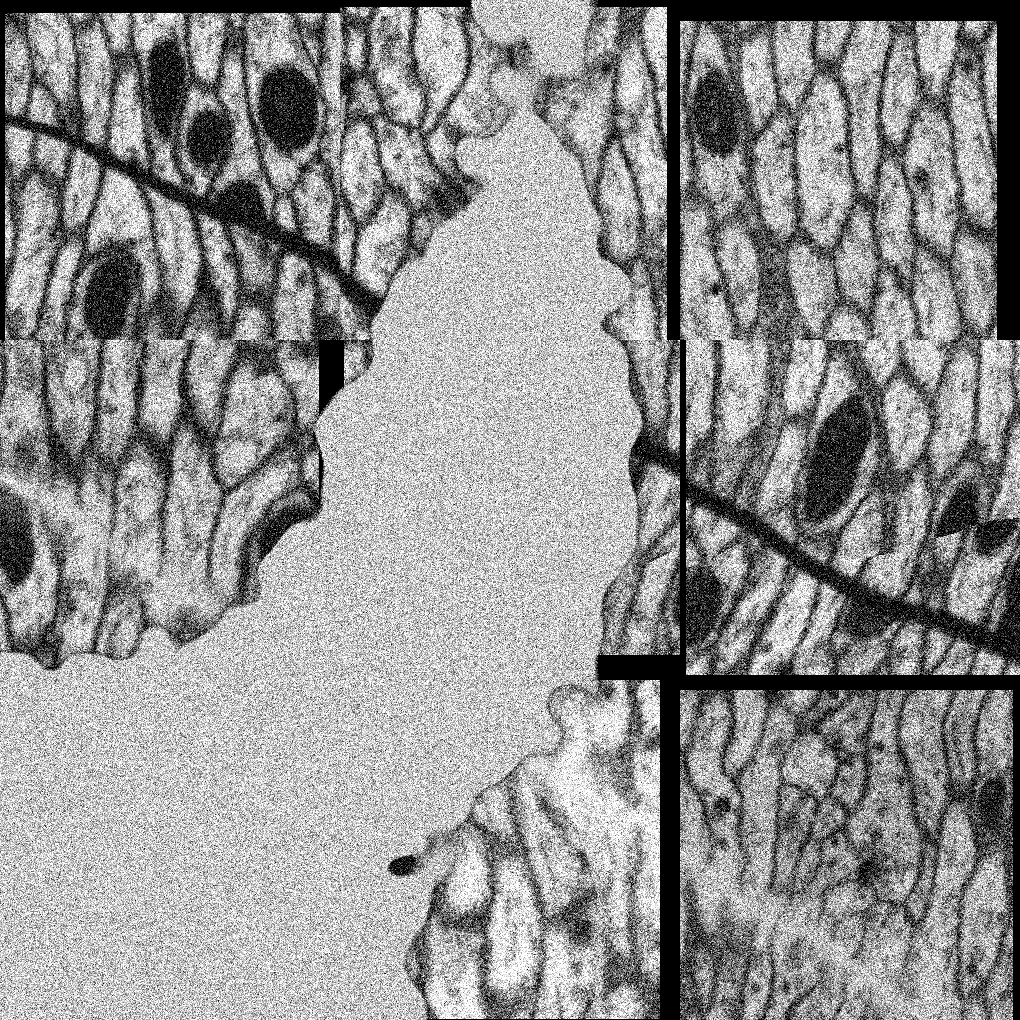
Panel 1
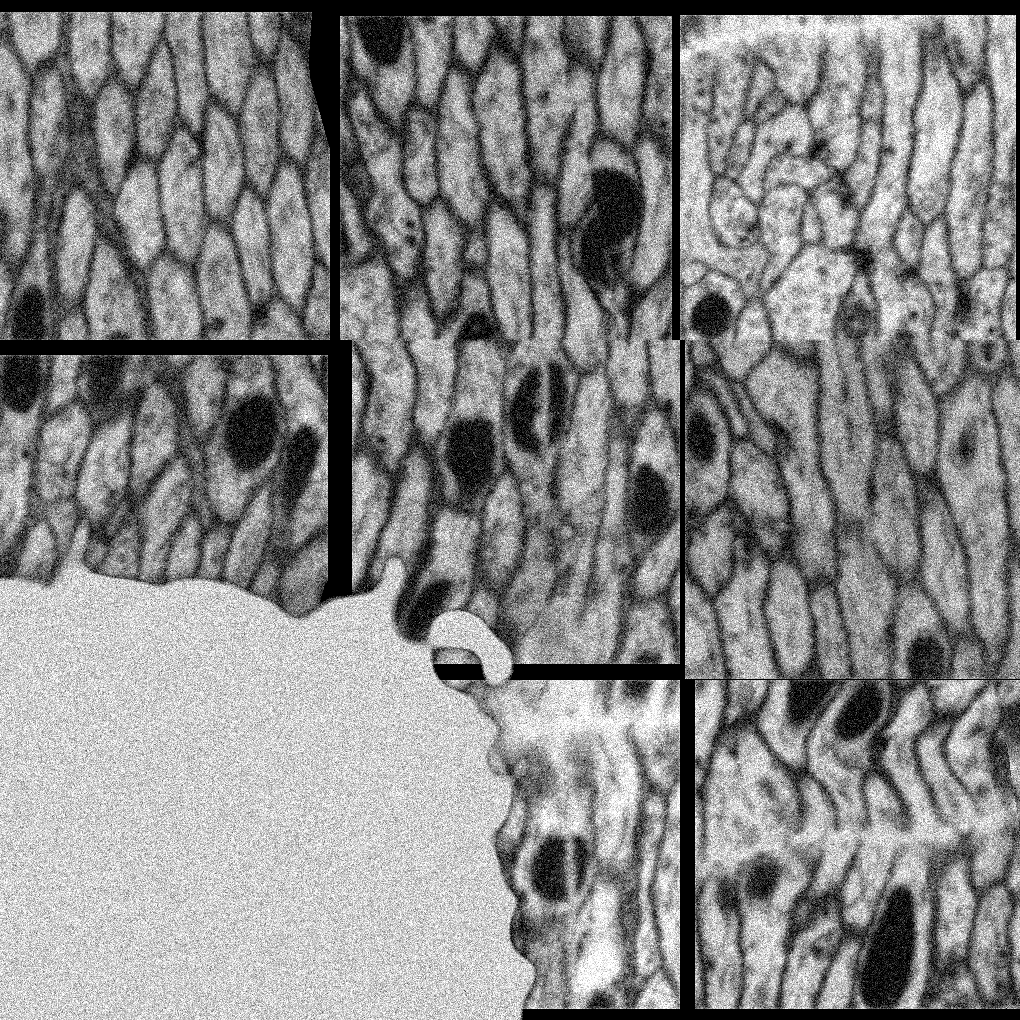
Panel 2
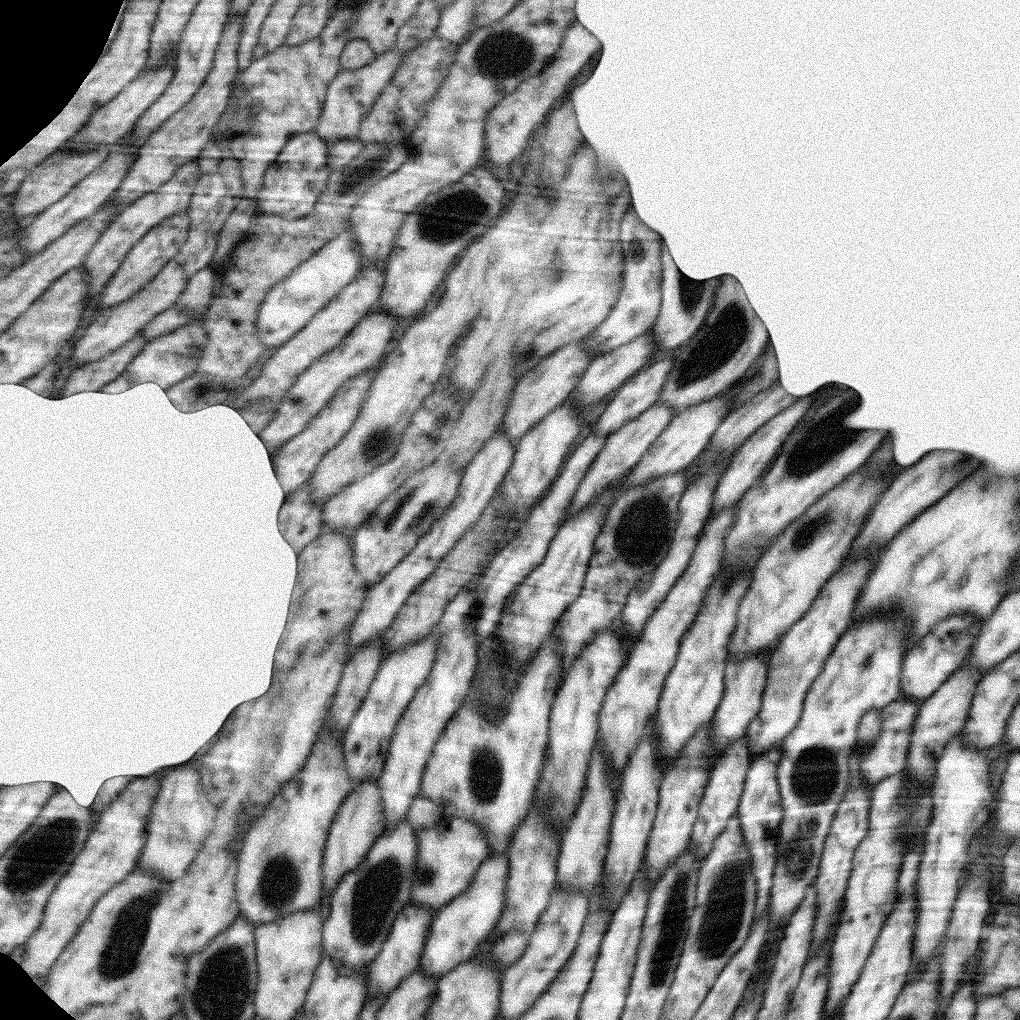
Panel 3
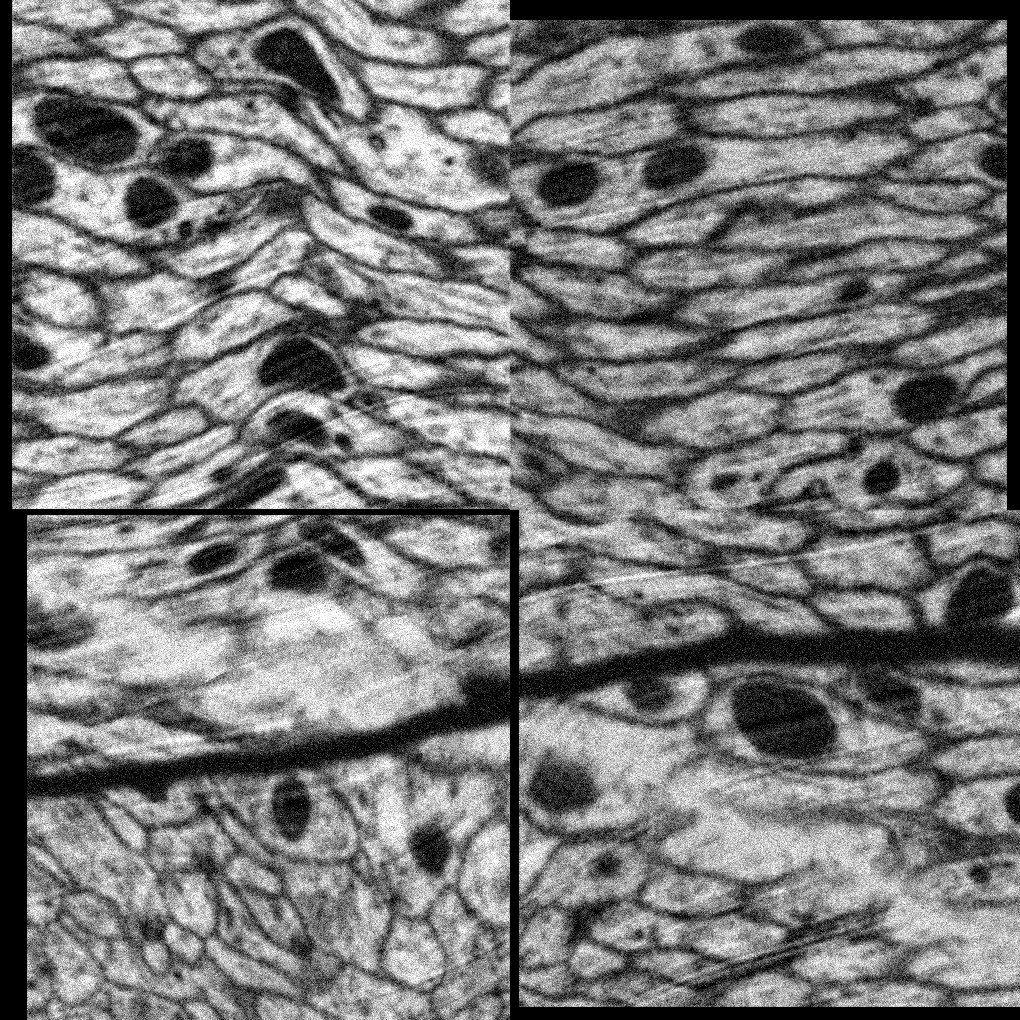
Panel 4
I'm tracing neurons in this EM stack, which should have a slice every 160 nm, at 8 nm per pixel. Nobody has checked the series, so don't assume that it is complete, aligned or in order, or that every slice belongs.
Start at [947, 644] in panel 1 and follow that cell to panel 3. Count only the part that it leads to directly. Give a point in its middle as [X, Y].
[161, 241]

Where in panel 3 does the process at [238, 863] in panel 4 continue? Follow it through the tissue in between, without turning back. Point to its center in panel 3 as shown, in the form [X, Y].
[377, 19]

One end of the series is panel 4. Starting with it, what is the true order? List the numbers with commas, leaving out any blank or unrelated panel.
4, 3, 2, 1

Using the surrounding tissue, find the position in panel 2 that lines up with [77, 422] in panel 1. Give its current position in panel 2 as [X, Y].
[397, 148]

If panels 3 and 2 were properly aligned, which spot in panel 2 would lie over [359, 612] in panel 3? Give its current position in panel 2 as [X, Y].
[851, 628]

